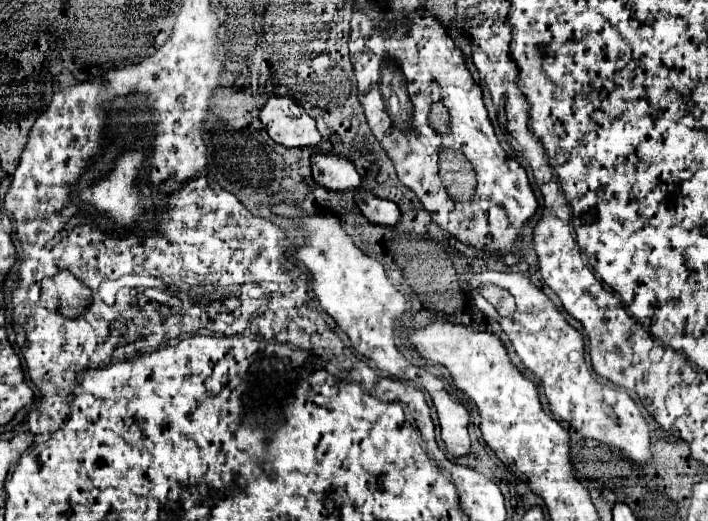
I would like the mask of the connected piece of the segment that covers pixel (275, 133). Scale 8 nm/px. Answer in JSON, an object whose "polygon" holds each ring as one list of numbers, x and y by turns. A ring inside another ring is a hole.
{"polygon":[[286,96,270,98,262,106,258,120,266,128,268,136,286,148,294,146,316,148,322,140,320,132,316,130,316,122,294,98]]}

